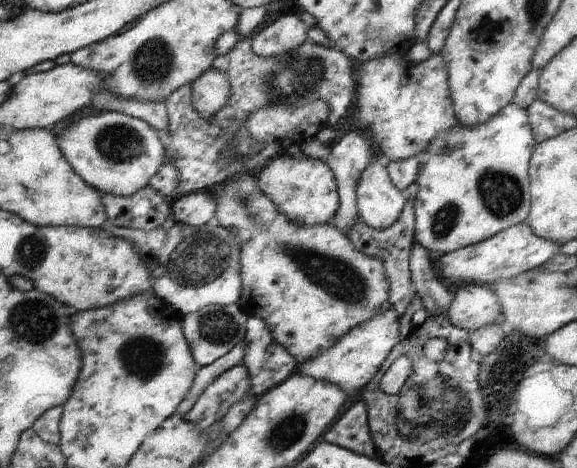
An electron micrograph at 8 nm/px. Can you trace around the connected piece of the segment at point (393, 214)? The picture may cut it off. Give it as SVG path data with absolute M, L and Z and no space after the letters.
M375 155L357 182L356 204L360 219L377 230L393 226L407 198L397 190L387 172L386 162Z

